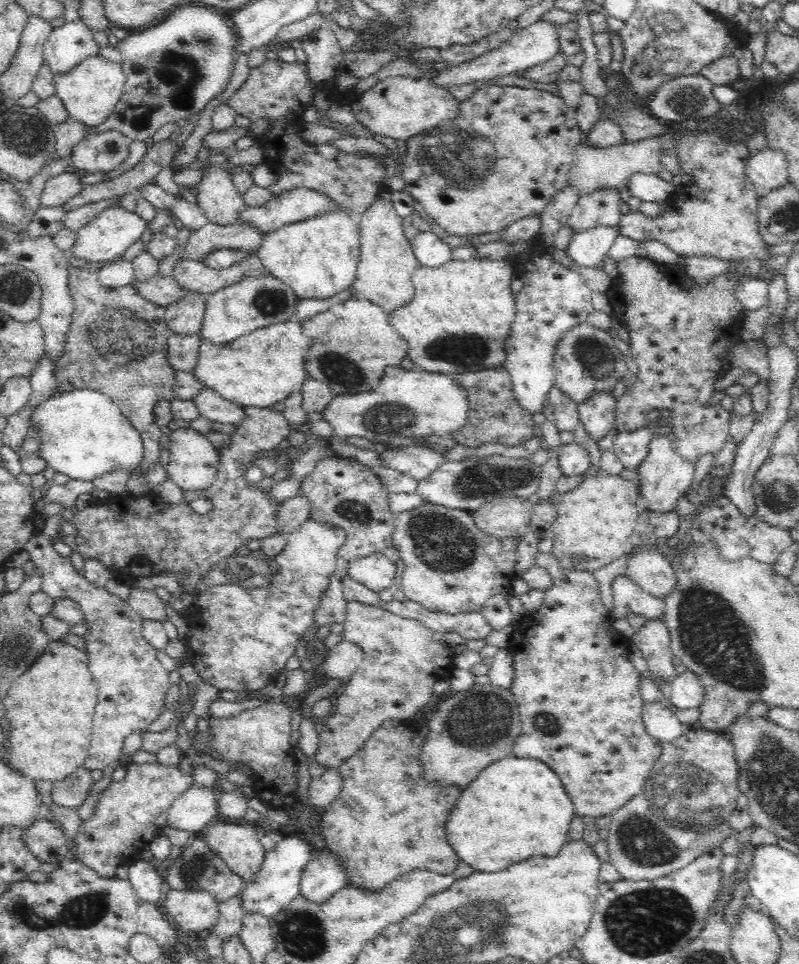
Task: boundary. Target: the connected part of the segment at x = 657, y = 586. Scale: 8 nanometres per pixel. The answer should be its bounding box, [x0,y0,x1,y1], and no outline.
[626,546,678,599]

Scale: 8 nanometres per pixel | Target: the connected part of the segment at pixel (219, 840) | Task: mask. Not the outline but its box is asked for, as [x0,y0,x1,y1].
[204,820,265,885]

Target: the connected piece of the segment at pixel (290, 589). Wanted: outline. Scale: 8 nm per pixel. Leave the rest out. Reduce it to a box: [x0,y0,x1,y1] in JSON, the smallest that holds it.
[185,519,346,692]

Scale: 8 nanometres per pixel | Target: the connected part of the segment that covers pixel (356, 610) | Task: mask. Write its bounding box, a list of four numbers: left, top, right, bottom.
[313,601,455,769]

